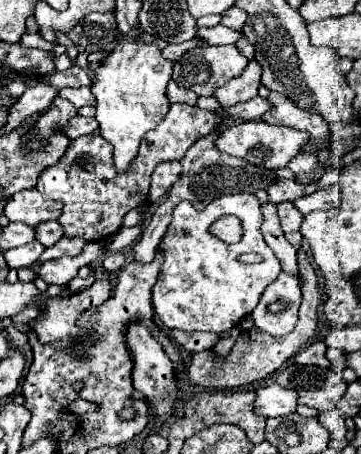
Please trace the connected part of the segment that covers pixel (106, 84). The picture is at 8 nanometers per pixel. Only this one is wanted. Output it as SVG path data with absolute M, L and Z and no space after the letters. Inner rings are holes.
M140 27L126 35L114 29L114 35L124 43L118 43L116 49L100 61L100 67L94 71L90 89L96 97L96 121L100 125L100 135L114 145L114 165L122 173L134 161L142 135L154 129L170 107L166 99L166 85L172 77L174 63L160 55L156 43L140 41L144 35Z

